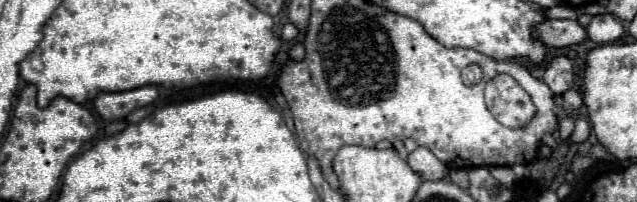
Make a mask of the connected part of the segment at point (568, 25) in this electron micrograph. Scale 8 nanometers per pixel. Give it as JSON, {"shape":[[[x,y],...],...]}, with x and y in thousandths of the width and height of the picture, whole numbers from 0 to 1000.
{"shape":[[[852,99],[837,139],[837,158],[843,198],[868,238],[900,228],[922,188],[918,139],[906,99]]]}

